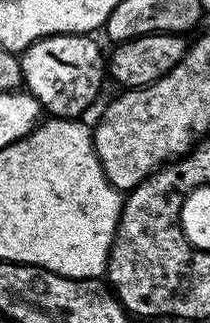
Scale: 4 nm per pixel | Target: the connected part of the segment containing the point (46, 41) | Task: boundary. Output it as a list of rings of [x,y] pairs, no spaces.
[[[70,34],[67,36],[48,36],[37,40],[30,48],[20,53],[21,79],[27,91],[37,99],[42,109],[53,118],[81,118],[93,104],[93,99],[101,92],[101,79],[107,76],[107,60],[101,56],[101,48],[89,34]]]

